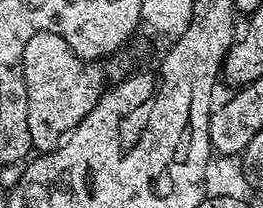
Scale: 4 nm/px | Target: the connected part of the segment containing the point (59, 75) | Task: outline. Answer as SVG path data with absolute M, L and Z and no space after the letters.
M34 33L22 49L22 69L26 81L26 125L37 152L58 149L68 132L74 130L94 109L106 90L99 62L79 59L58 33Z

